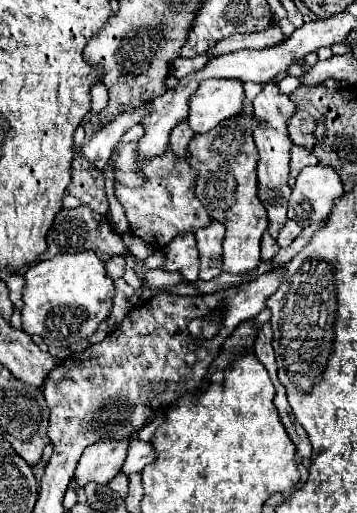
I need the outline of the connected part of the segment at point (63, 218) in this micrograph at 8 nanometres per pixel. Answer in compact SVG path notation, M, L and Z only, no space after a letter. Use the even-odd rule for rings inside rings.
M81 205L77 209L63 209L55 221L53 227L47 233L47 251L39 257L41 259L51 259L59 253L73 253L73 251L83 251L83 249L93 249L101 261L109 261L113 255L123 255L127 251L121 235L115 231L115 227L111 225L111 219L107 215L99 215L95 211L91 211L89 207Z

